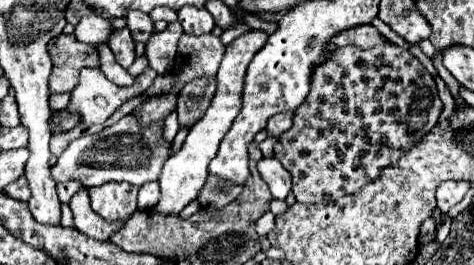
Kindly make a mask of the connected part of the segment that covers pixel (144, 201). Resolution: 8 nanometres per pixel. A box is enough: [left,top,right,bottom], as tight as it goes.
[138,183,160,211]

